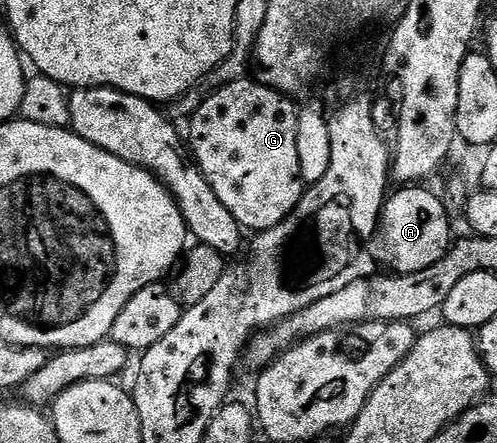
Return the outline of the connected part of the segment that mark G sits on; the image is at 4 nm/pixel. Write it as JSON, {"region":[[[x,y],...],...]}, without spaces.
{"region":[[[250,77],[221,84],[217,89],[219,91],[195,106],[193,115],[188,119],[190,135],[194,138],[193,162],[208,185],[212,185],[216,197],[220,197],[224,209],[228,209],[228,213],[236,217],[243,229],[250,233],[268,231],[283,223],[304,198],[298,152],[299,108],[294,108],[290,104],[293,102],[283,92],[266,87]]]}

